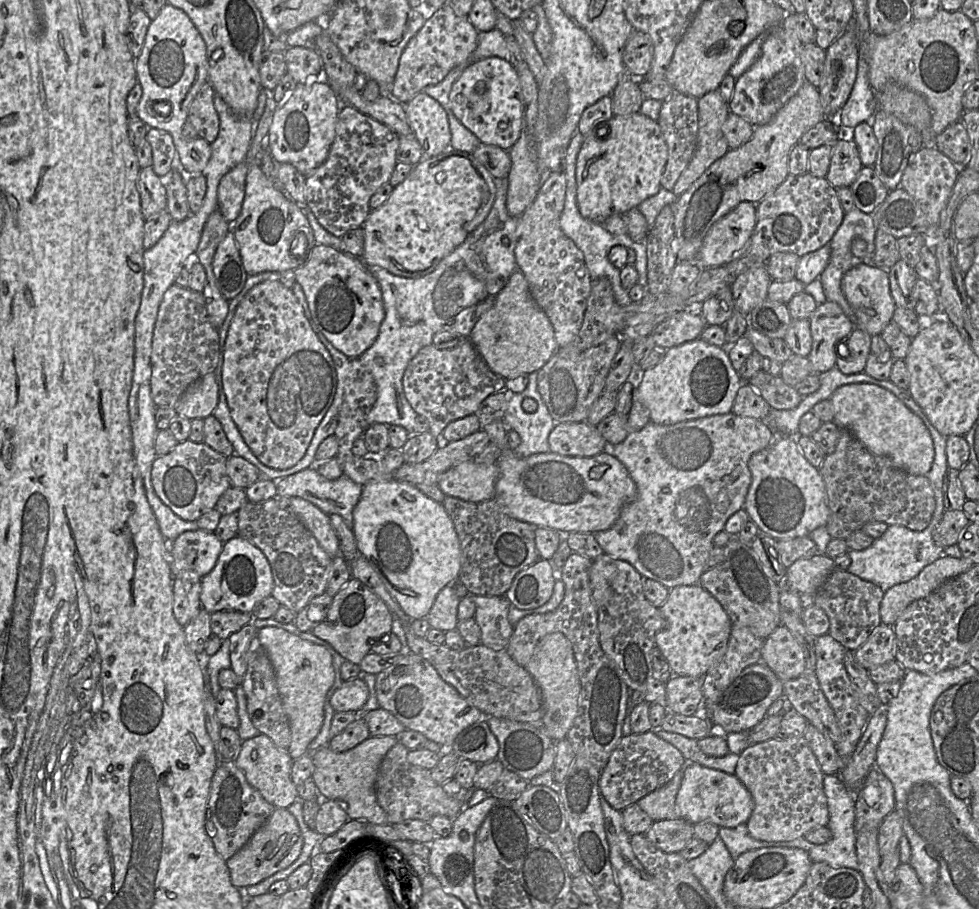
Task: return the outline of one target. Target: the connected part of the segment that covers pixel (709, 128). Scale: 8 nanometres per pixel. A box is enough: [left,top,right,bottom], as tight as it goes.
[672,90,730,195]

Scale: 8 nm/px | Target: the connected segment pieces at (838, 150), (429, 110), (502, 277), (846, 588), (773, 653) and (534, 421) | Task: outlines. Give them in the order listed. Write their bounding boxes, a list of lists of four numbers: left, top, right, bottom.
[[827,139,863,187],[404,92,451,159],[360,178,518,435],[814,570,884,651],[762,625,806,681],[501,372,556,458]]

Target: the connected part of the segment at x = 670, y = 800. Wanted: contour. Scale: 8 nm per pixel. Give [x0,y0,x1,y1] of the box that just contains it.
[636,762,692,821]

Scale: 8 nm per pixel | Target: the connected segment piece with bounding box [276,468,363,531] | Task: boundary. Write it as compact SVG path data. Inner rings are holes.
M307 468L276 482L277 494L300 497L310 501L324 513L339 514L353 531L353 509L363 486L345 475L329 480L315 468Z

